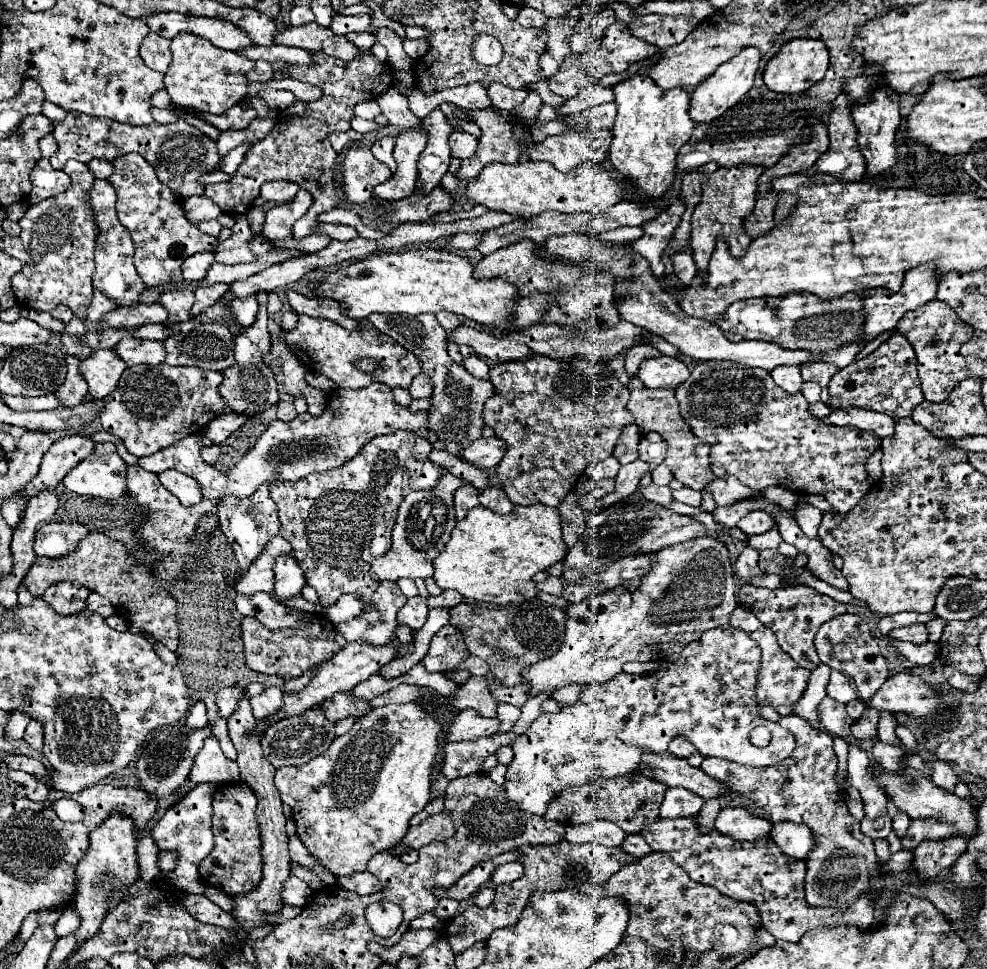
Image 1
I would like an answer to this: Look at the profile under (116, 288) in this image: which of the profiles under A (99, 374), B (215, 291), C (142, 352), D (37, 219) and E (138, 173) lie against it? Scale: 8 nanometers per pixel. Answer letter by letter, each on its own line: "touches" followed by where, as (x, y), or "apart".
A: apart
B: apart
C: apart
D: touches (97, 235)
E: touches (128, 233)

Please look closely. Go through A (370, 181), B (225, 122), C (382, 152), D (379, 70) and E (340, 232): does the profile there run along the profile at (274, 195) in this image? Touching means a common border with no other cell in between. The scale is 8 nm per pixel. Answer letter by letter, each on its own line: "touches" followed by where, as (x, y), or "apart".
A: apart
B: apart
C: apart
D: touches (278, 180)
E: apart

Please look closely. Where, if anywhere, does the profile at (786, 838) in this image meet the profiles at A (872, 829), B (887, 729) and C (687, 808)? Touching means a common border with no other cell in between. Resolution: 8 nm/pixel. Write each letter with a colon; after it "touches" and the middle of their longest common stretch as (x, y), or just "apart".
A: apart
B: apart
C: apart

